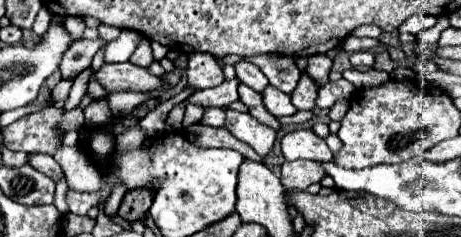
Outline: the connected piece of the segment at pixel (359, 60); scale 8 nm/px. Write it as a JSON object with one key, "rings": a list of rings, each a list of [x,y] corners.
{"rings":[[[354,52],[350,56],[350,62],[354,68],[360,68],[360,66],[374,66],[374,54],[370,52]]]}

